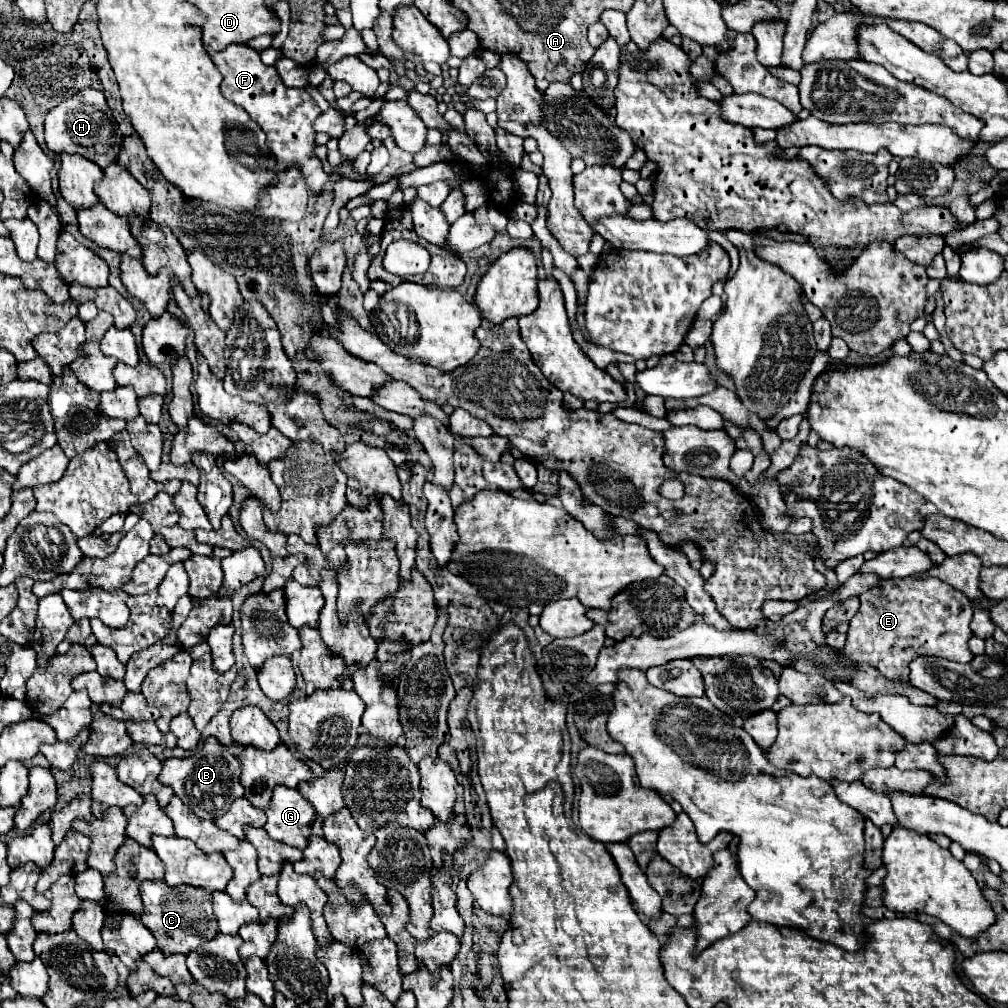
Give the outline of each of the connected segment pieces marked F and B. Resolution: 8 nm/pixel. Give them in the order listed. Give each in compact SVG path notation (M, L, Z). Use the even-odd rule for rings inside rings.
M231 44L223 52L211 52L211 60L223 74L223 96L243 106L245 112L249 112L249 116L261 126L261 130L267 134L267 148L275 160L285 164L285 168L299 168L309 188L319 194L327 182L327 174L323 172L321 160L315 154L317 144L313 122L321 110L311 94L307 94L307 90L285 86L277 68L263 64L259 52L247 44Z
M209 736L203 746L187 756L187 758L167 758L163 760L163 770L159 774L159 782L171 786L175 794L195 812L199 818L215 820L227 812L227 808L243 796L243 786L239 784L241 766L237 758L213 736Z

